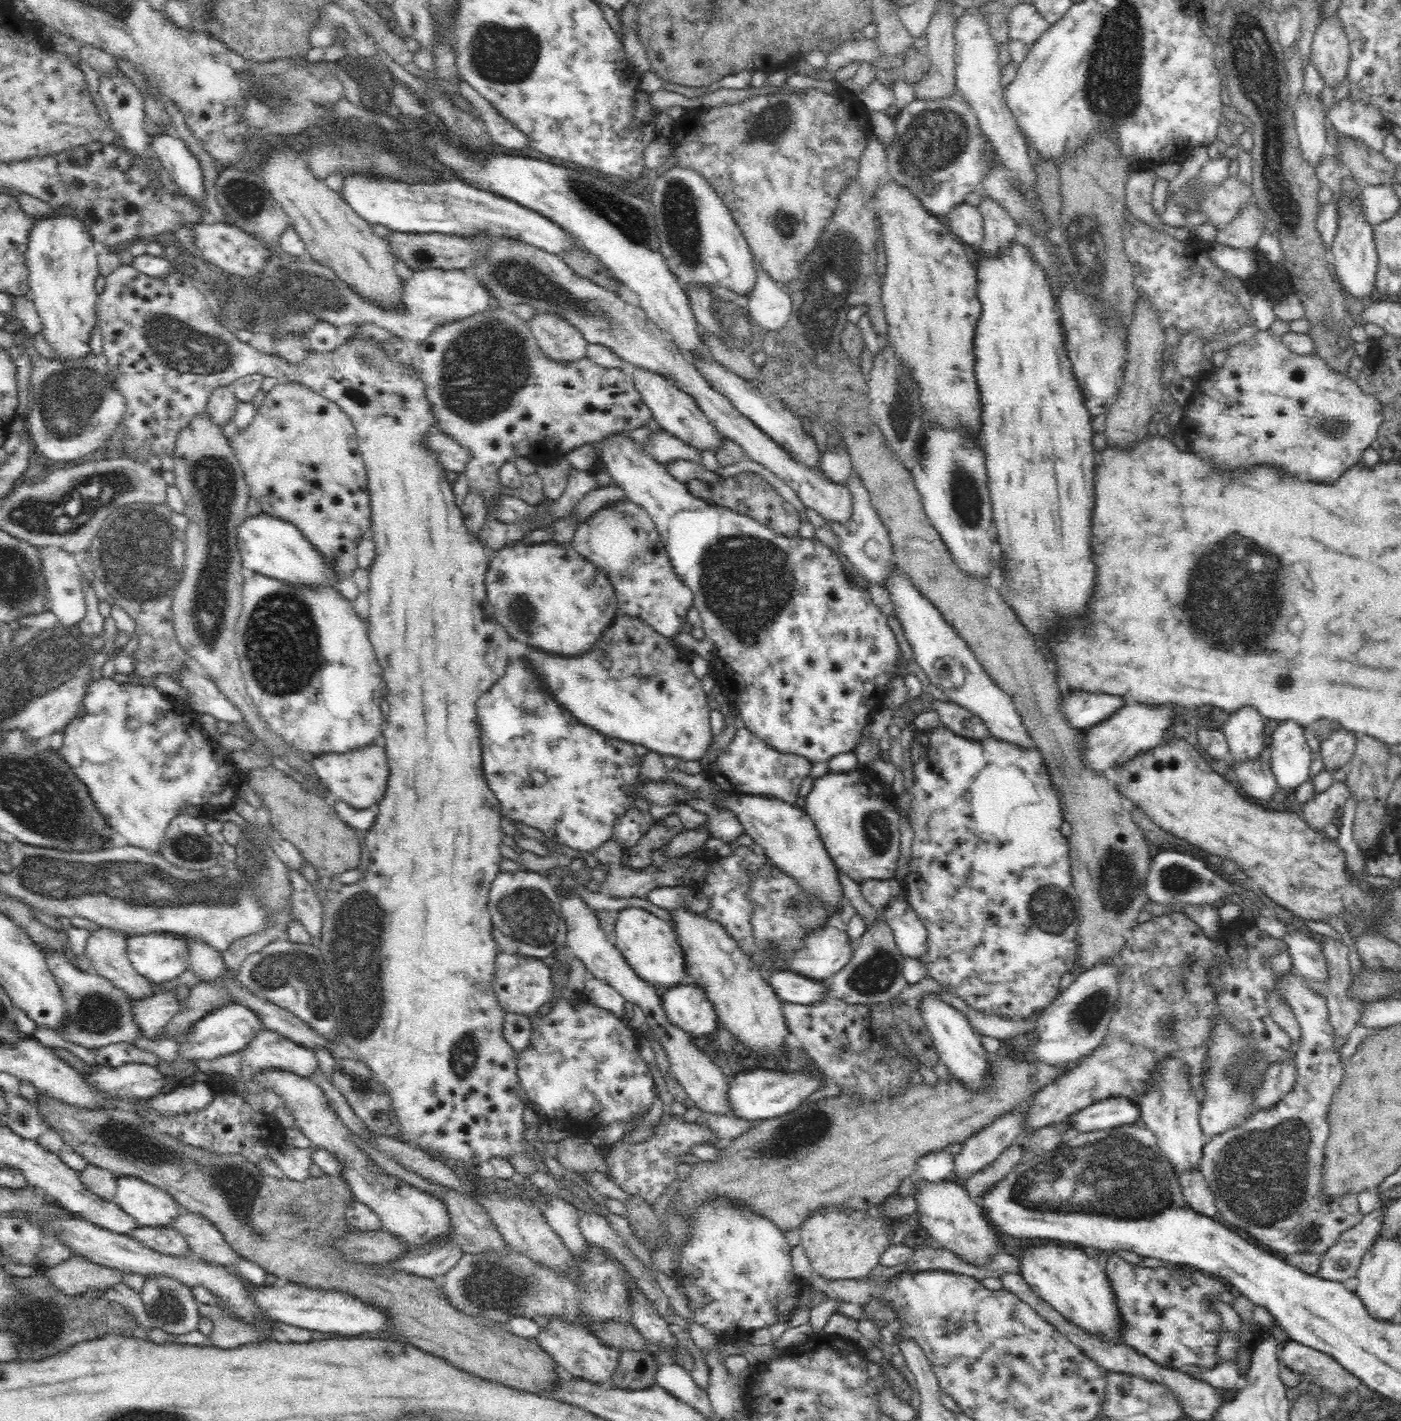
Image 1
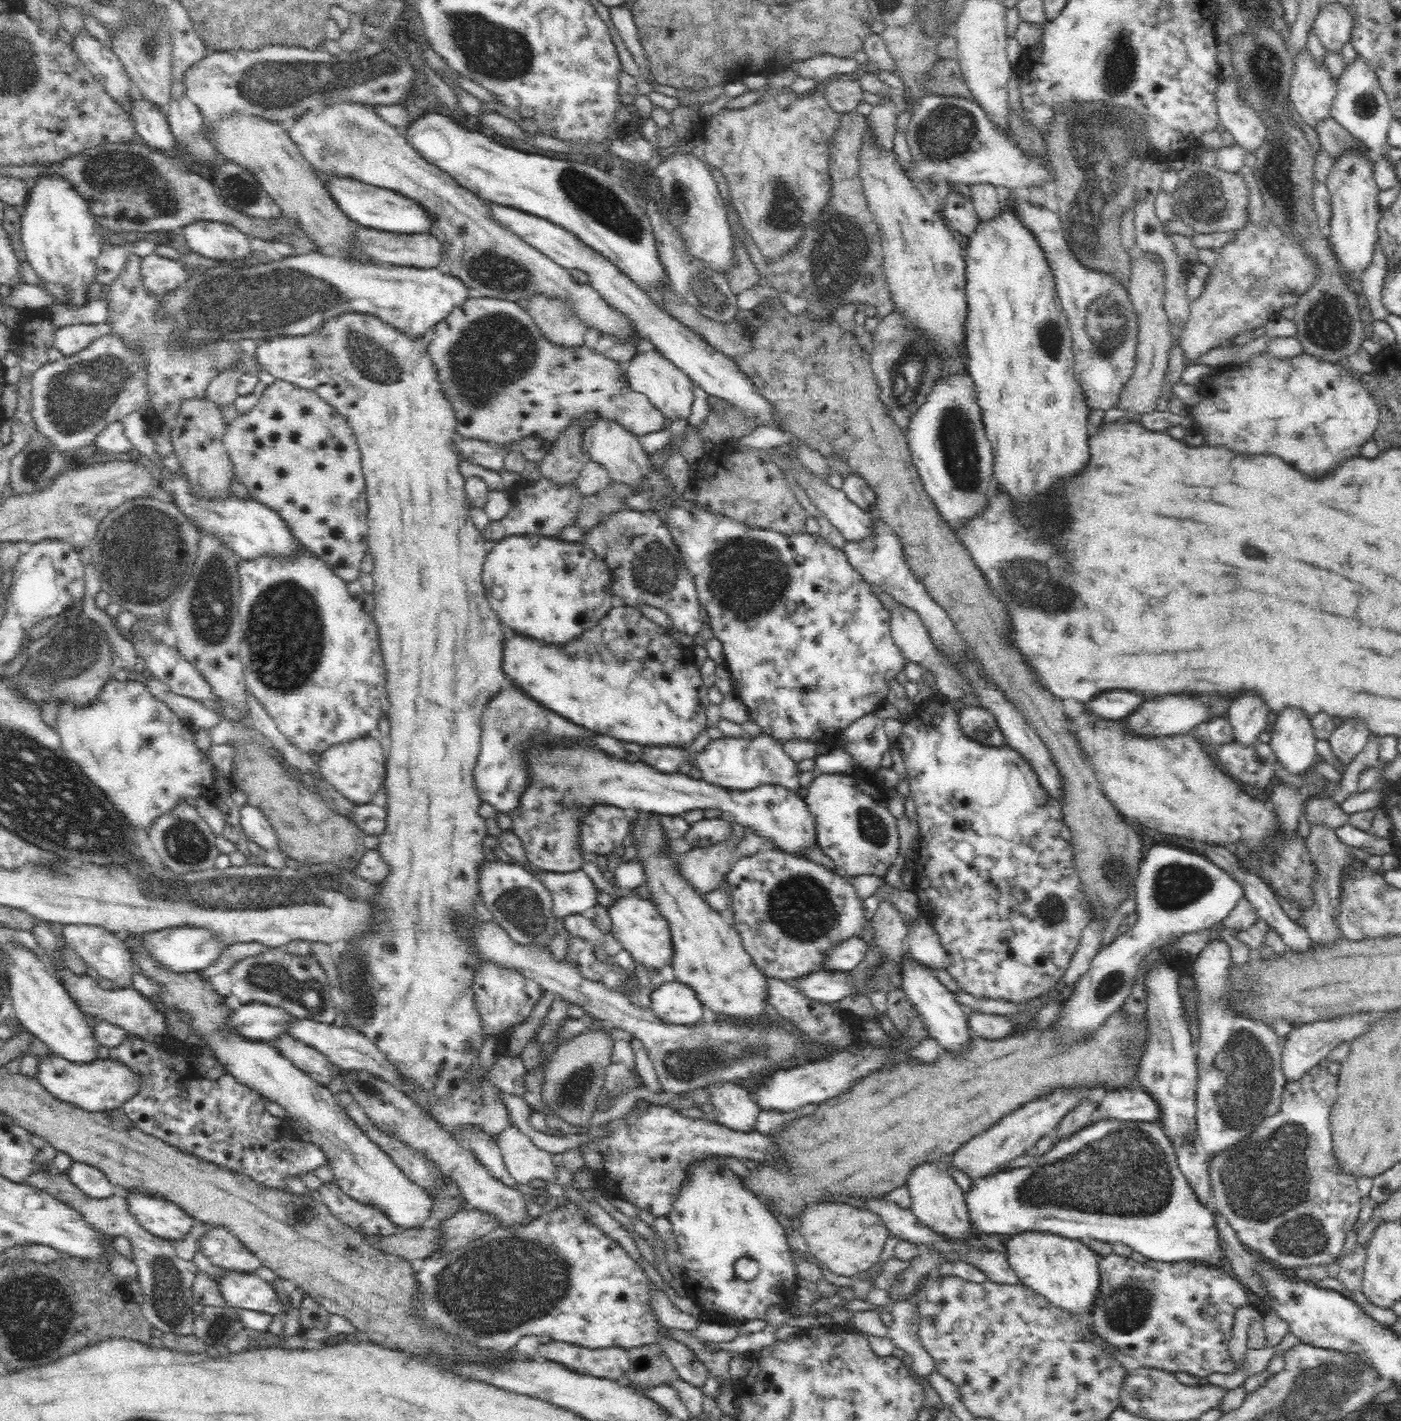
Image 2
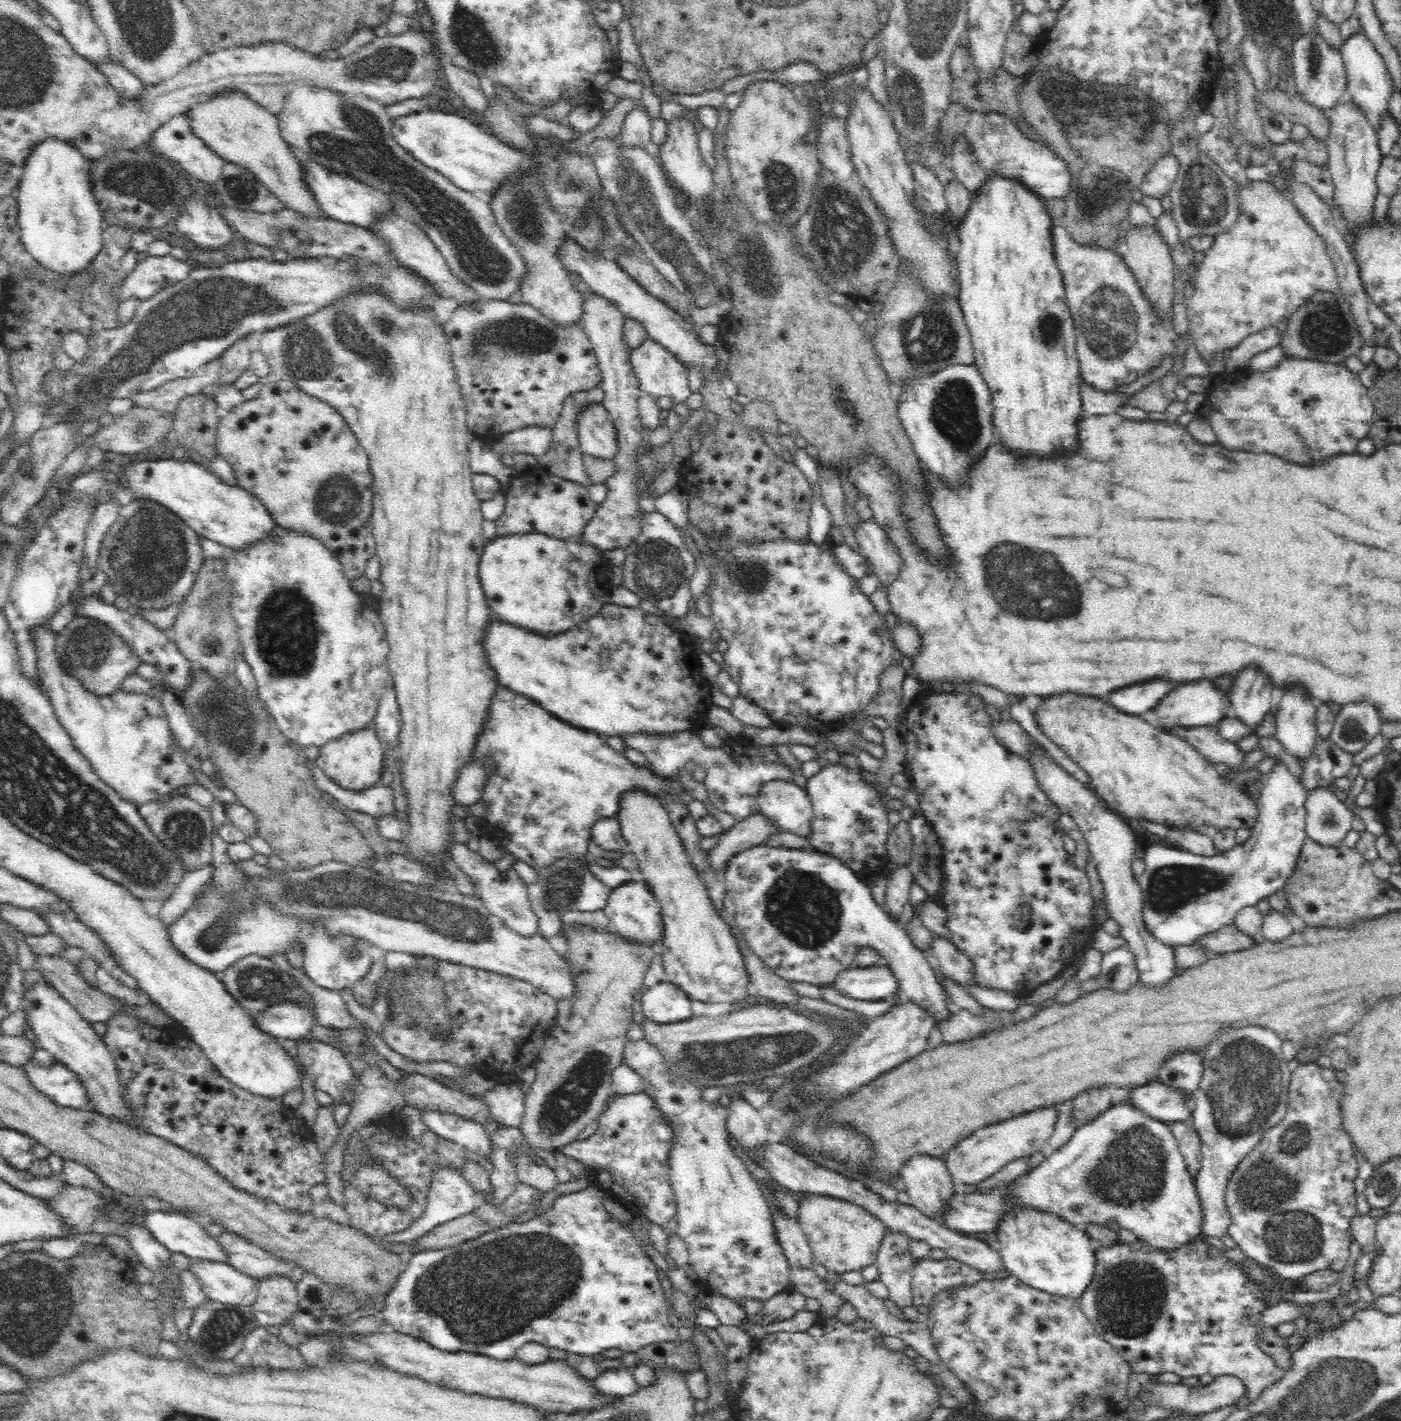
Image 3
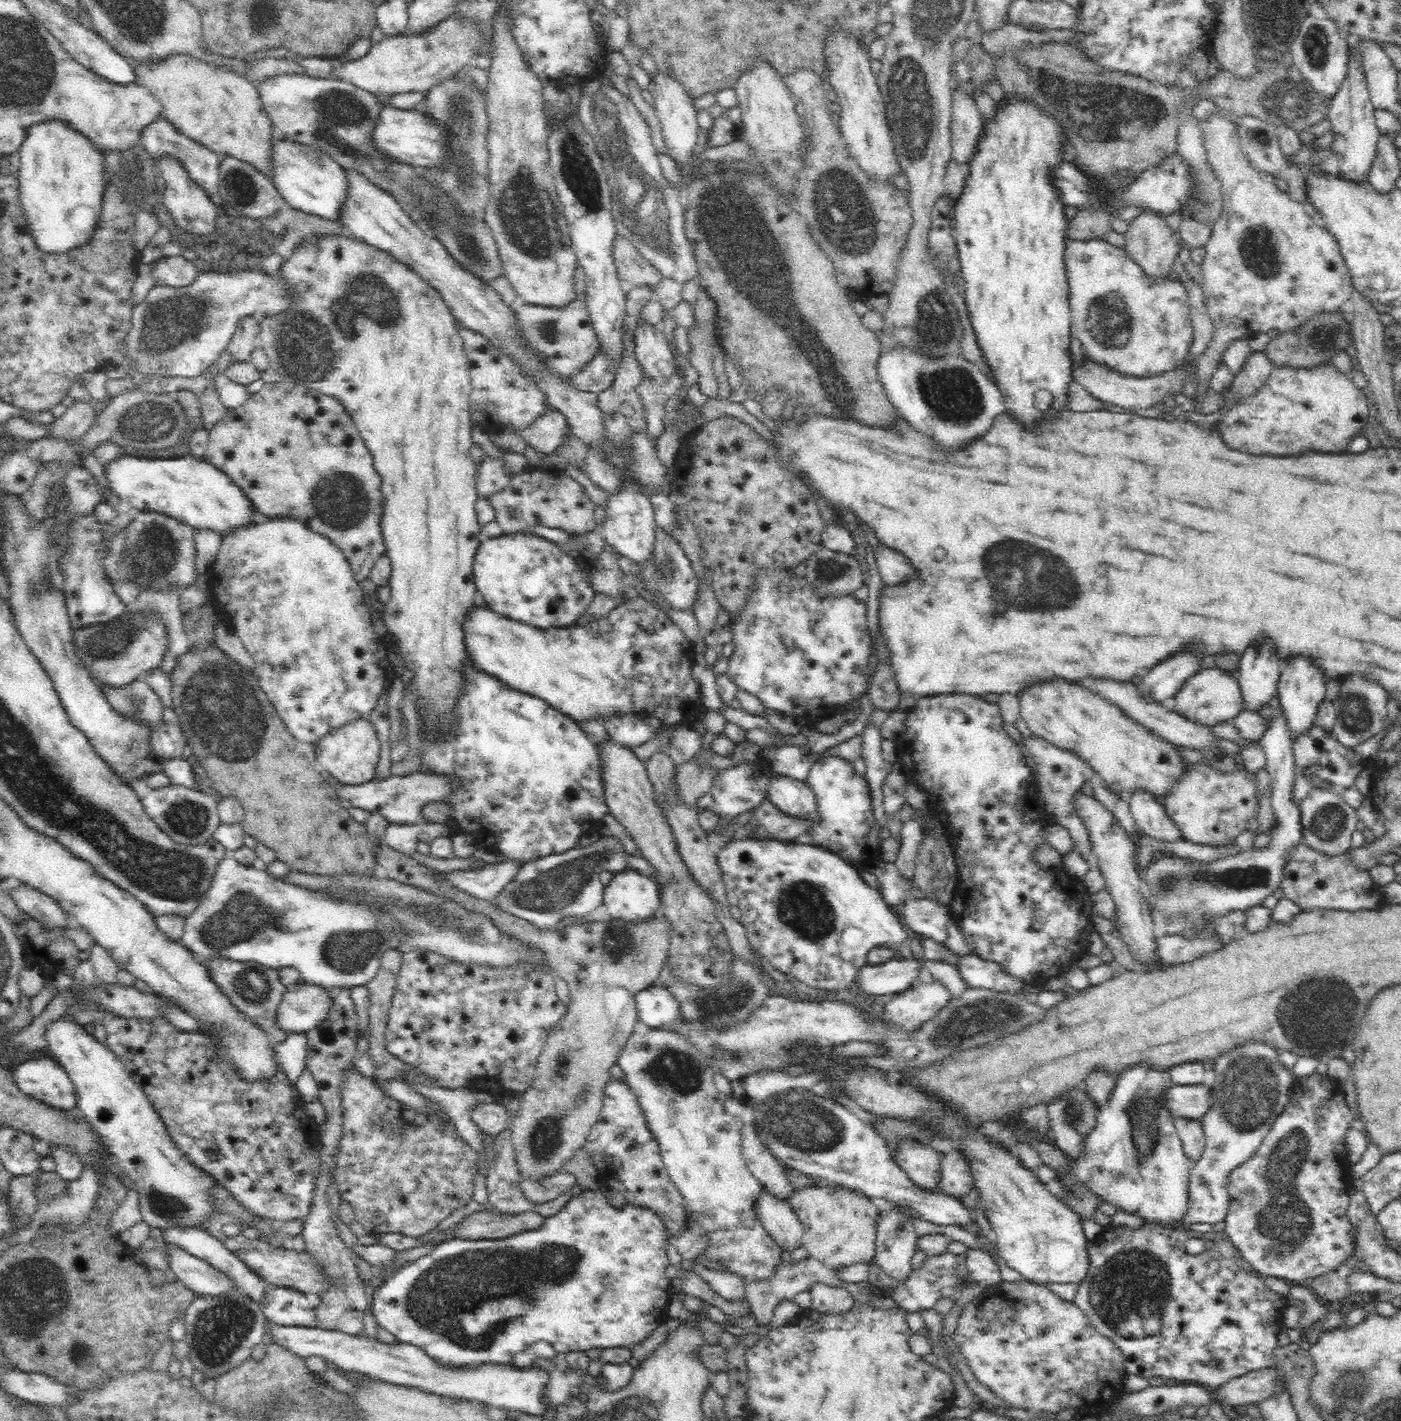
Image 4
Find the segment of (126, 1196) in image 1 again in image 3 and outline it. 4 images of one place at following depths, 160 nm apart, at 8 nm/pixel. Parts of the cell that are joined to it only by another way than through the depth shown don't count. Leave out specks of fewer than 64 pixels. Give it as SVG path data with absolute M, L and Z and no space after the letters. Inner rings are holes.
M156 1209L156 1212L147 1214L142 1223L151 1232L151 1235L170 1252L180 1252L191 1259L229 1264L228 1253L220 1244L219 1239L212 1237L212 1234L206 1229L206 1225L197 1219L188 1218L180 1213L164 1213Z

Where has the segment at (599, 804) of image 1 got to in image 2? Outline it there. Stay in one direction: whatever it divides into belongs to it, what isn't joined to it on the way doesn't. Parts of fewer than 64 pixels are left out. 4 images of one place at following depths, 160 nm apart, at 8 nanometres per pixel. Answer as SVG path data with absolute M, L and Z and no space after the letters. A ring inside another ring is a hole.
M516 688L501 691L490 706L486 709L484 726L482 728L481 745L477 760L472 766L472 779L474 779L474 791L478 799L483 803L492 805L500 813L508 813L517 806L522 788L526 786L526 773L524 763L520 759L520 746L527 742L531 735L538 735L550 741L590 741L596 746L615 754L630 758L636 762L641 760L640 753L629 754L622 750L622 739L610 738L610 736L592 736L582 734L576 725L568 719L562 718L558 713L546 709L535 701L524 697ZM594 808L581 824L582 846L597 855L609 855L622 846L629 833L629 813L618 808Z

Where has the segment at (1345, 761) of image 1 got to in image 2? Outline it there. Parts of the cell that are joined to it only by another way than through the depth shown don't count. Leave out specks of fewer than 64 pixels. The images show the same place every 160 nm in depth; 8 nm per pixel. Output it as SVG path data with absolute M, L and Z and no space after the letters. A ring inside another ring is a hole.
M1346 716L1345 721L1340 724L1329 737L1333 751L1344 762L1350 762L1357 754L1360 754L1372 734L1368 723L1358 716Z

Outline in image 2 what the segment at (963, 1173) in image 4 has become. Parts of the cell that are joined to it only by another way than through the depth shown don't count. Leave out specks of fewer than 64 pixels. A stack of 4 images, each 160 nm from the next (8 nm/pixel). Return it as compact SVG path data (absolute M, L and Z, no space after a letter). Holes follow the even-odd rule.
M1060 1089L1055 1090L1051 1095L1022 1105L963 1143L951 1155L951 1169L961 1170L974 1182L1007 1171L1012 1160L1033 1153L1040 1140L1053 1134L1064 1115L1078 1104L1080 1098L1084 1098L1088 1094L1088 1089L1078 1091L1062 1091Z

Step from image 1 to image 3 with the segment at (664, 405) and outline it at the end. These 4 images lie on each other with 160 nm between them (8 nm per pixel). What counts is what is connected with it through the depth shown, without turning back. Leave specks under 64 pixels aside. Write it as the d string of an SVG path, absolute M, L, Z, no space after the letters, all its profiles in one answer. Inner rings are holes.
M651 336L631 349L630 362L642 392L671 397L675 403L682 403L690 396L688 372L683 361Z

